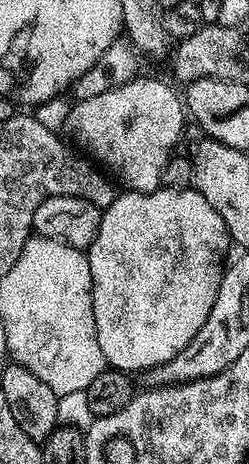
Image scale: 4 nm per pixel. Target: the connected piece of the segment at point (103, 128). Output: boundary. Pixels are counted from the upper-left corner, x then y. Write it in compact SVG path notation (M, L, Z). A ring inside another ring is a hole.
M137 76L135 81L122 87L114 87L114 91L94 95L94 99L76 101L64 121L69 135L76 140L75 148L103 166L121 186L124 184L125 190L134 193L152 193L161 188L168 160L177 152L176 144L184 133L184 117L186 121L186 105L181 94L179 97L164 81L155 81L152 77L144 76Z

